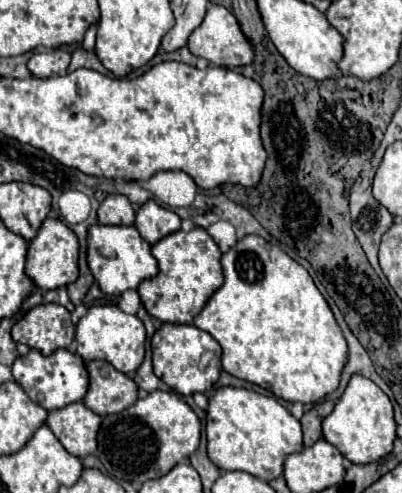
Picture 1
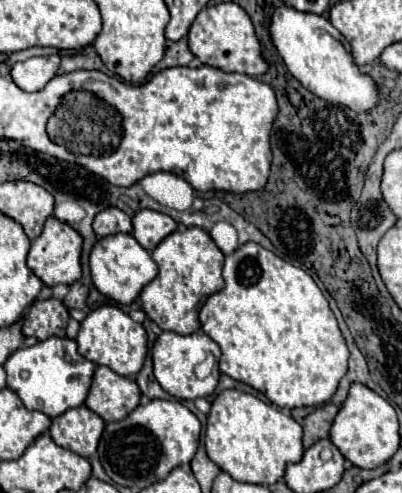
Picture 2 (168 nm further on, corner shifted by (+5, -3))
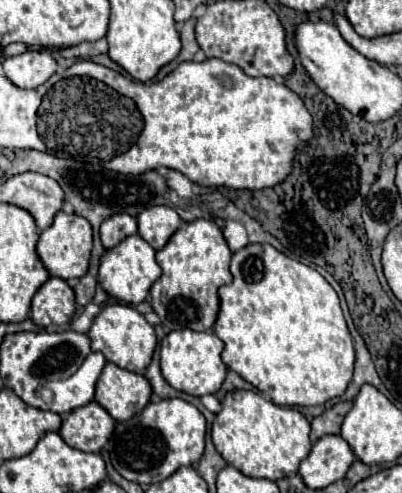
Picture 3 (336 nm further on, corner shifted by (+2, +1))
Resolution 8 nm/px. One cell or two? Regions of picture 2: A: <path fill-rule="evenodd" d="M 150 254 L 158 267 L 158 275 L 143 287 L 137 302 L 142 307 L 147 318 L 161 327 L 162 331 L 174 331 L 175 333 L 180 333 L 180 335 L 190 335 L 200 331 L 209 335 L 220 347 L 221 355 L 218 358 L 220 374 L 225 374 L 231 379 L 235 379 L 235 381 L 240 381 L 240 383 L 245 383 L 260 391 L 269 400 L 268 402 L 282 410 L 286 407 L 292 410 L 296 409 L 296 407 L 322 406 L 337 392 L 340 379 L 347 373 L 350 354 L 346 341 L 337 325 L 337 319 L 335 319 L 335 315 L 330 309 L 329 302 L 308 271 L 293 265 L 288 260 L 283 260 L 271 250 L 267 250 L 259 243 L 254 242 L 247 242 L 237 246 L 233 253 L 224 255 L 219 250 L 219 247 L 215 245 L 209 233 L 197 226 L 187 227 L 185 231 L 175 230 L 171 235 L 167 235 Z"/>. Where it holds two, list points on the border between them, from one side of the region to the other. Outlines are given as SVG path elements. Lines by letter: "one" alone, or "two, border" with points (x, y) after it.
A: two, border (225, 255), (221, 271), (223, 286), (202, 304), (198, 313), (199, 330)

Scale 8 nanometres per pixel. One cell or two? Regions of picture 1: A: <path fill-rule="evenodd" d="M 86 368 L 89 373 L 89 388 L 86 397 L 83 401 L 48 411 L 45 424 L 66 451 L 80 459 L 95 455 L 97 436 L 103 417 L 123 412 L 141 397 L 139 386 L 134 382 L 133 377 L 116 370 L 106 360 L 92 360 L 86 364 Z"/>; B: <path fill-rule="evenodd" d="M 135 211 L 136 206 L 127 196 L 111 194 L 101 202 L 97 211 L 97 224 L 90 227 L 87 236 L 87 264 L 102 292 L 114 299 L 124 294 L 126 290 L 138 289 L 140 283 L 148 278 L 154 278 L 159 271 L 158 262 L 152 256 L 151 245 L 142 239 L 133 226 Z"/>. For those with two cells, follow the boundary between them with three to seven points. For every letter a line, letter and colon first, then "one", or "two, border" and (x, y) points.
A: two, border (83, 401), (87, 407), (102, 417)
B: two, border (97, 223), (115, 225), (132, 226)

